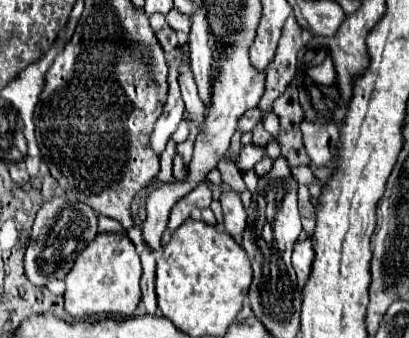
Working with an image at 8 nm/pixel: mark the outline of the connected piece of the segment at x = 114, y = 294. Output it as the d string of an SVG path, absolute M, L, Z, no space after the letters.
M100 233L66 275L64 309L74 319L86 319L96 313L120 313L122 317L130 317L140 303L140 279L142 265L132 241L120 233Z

